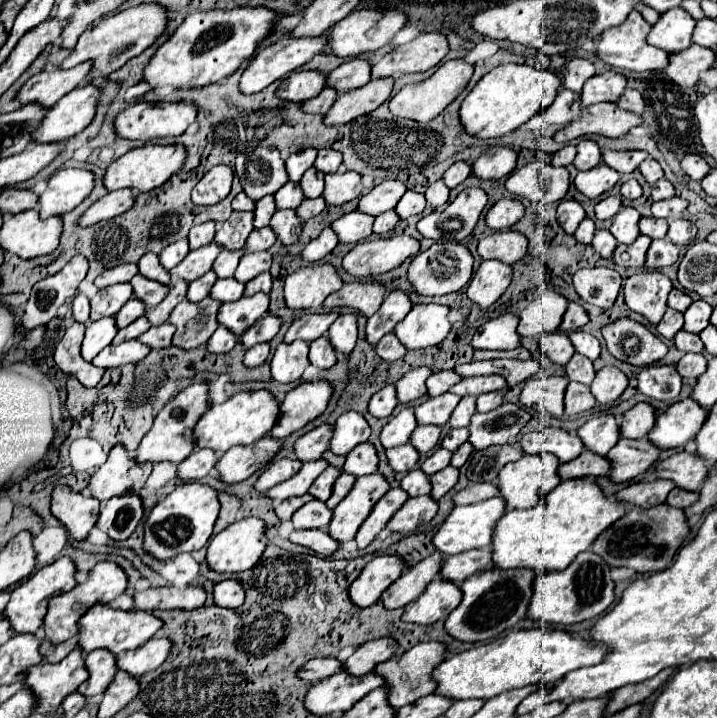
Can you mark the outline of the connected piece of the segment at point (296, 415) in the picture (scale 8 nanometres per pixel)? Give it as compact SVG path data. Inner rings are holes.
M322 380L304 382L298 388L290 390L280 402L280 418L276 420L276 426L268 436L284 440L292 432L304 428L308 422L312 422L326 410L330 394L330 384Z

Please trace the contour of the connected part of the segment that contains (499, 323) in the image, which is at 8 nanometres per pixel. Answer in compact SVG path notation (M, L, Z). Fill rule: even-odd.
M502 314L494 320L488 320L476 330L470 340L470 346L474 350L514 350L520 344L516 326L516 314Z

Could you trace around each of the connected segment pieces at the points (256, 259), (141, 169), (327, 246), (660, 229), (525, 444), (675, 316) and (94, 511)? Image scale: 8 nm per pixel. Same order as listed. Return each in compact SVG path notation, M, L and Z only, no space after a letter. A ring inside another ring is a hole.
M252 252L252 254L242 254L240 264L234 272L234 278L242 284L250 282L252 278L256 278L258 274L270 270L272 266L272 254L270 252Z
M146 144L142 148L134 148L130 152L126 152L124 156L120 156L118 160L114 160L106 172L104 172L104 186L108 192L112 190L120 190L120 188L132 188L138 192L150 192L154 188L158 188L160 184L164 184L174 172L178 172L184 164L186 152L184 146L154 146L154 144Z
M328 226L328 228L322 230L322 234L320 234L316 240L312 240L312 242L302 250L300 256L302 256L304 262L314 264L314 262L320 262L326 254L330 254L330 252L334 250L334 246L336 246L336 234L334 234L332 228Z
M642 218L640 220L640 232L650 238L664 238L668 230L668 222L660 218Z
M538 428L528 432L518 442L524 454L552 454L558 458L560 464L578 458L584 450L578 436L568 434L560 428Z
M668 308L666 314L664 314L664 318L662 318L662 322L656 326L656 330L658 330L660 336L672 340L676 336L676 332L682 328L682 324L684 324L684 314Z
M54 484L50 512L66 526L72 540L84 540L98 520L100 502L86 492L72 492L68 486Z

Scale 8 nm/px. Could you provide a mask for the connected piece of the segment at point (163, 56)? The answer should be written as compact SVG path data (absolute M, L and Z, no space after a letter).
M260 6L192 12L174 30L174 34L154 52L152 60L144 68L142 80L150 84L150 90L162 86L188 90L188 88L202 88L222 78L228 78L240 68L242 62L254 56L258 44L272 32L276 18L280 18L276 12Z

